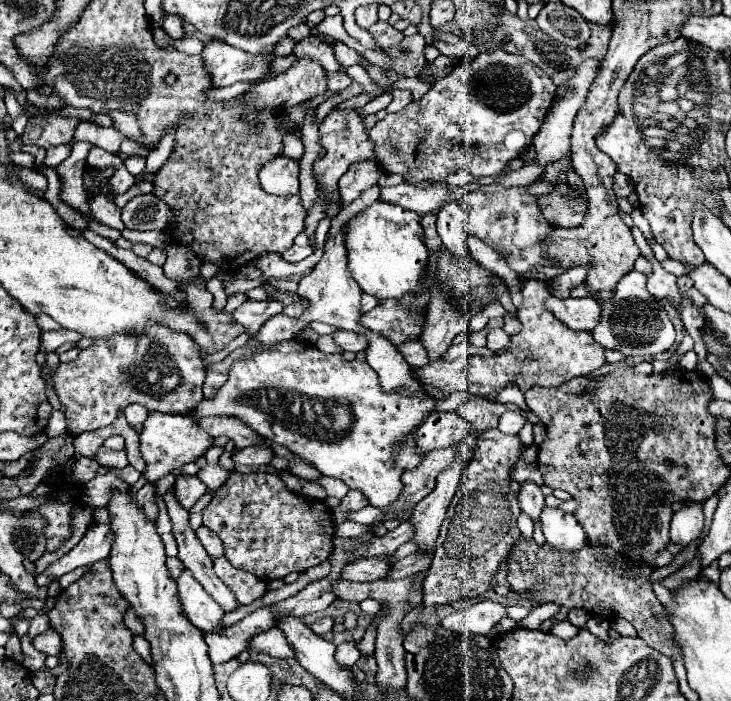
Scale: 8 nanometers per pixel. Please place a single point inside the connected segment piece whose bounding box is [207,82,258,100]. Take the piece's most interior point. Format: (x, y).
(237, 89)

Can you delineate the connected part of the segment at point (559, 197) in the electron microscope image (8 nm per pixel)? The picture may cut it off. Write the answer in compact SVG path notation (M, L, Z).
M556 184L552 194L540 196L540 206L544 216L562 228L580 226L588 210L588 202L582 200L580 194L568 184Z

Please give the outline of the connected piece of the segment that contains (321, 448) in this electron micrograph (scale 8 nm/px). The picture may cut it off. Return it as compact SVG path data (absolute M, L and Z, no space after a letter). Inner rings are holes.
M292 338L236 360L230 368L228 382L216 392L216 398L204 398L200 406L190 410L186 416L196 420L206 416L234 416L246 422L246 426L262 438L304 458L324 476L338 478L346 482L348 488L362 490L372 506L388 508L398 500L404 486L400 480L402 470L396 466L396 450L434 410L434 398L382 390L378 374L366 362L348 362L340 354L324 354L316 346Z

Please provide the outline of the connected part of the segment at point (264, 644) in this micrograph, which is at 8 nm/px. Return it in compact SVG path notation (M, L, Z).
M276 628L264 632L264 634L258 634L256 638L252 638L250 642L254 648L258 648L260 652L264 654L270 654L274 658L294 658L292 650L290 650L290 644L286 642L284 634Z

